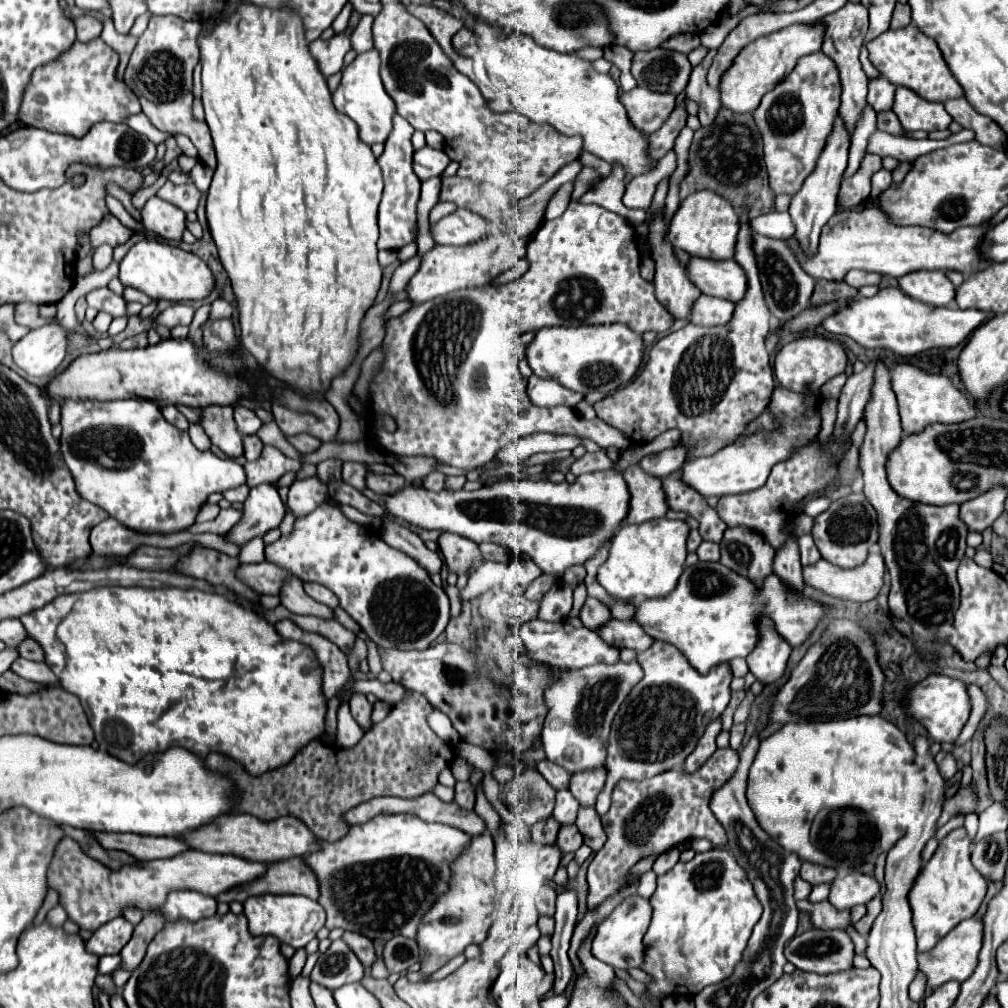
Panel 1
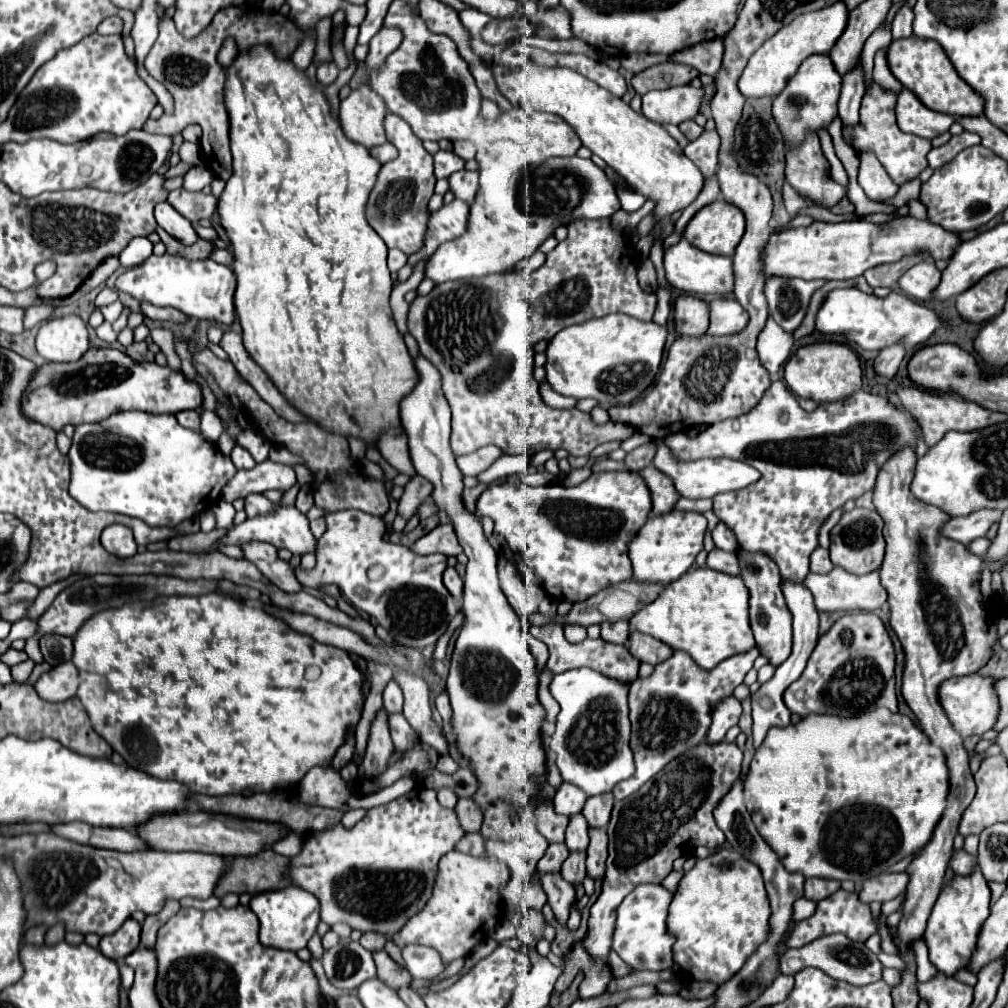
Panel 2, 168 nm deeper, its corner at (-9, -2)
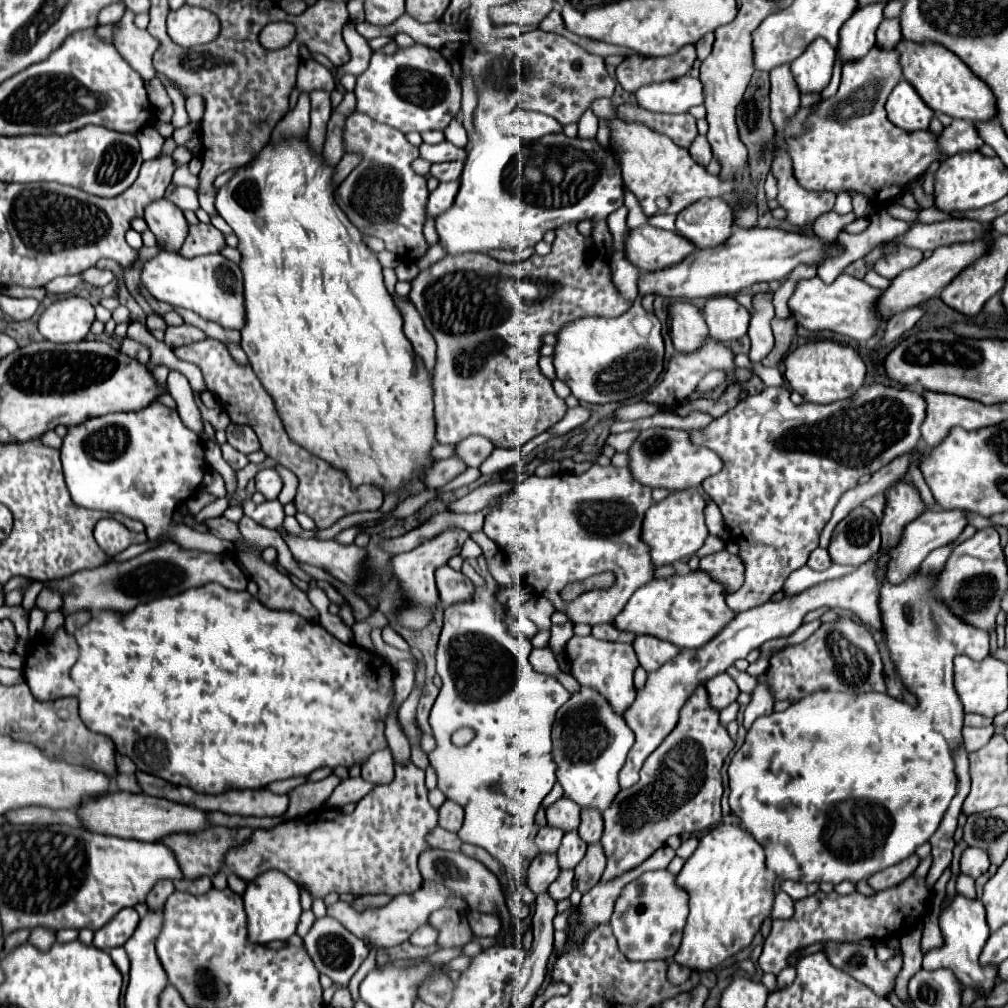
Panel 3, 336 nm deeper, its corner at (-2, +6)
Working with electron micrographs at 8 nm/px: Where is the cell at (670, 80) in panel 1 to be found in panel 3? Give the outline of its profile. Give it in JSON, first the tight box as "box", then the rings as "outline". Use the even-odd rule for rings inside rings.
{"box":[617,44,695,92],"outline":[[[693,44],[683,46],[679,52],[663,58],[639,58],[627,56],[625,62],[617,66],[617,80],[627,92],[635,92],[645,84],[671,80],[683,76],[691,70],[695,62]]]}

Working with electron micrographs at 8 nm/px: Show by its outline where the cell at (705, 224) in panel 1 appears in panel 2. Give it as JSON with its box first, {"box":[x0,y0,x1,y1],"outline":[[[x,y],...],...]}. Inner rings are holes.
{"box":[684,200,744,256],"outline":[[[724,200],[704,206],[684,230],[684,238],[692,246],[720,256],[734,256],[742,234],[744,214]]]}

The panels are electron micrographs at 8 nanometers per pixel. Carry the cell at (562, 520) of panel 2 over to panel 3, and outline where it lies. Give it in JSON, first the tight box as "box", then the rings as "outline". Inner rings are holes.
{"box":[485,464,653,624],"outline":[[[593,464],[585,474],[557,474],[557,476],[529,476],[513,492],[497,496],[489,504],[489,514],[485,516],[485,534],[499,544],[501,550],[513,552],[527,562],[525,580],[537,590],[537,594],[549,598],[557,610],[565,612],[571,622],[599,624],[613,622],[615,616],[623,610],[631,594],[645,586],[653,578],[653,566],[647,556],[647,544],[641,540],[641,522],[647,508],[653,504],[651,488],[637,482],[627,468],[617,468],[613,464],[599,466]],[[611,572],[615,574],[615,584],[611,588],[595,588],[583,592],[577,600],[561,600],[561,590],[573,582],[587,580],[591,576]]]}

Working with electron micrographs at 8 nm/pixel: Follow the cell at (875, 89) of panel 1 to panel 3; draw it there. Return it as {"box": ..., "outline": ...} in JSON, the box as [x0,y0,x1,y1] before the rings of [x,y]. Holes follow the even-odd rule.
{"box":[875,20,901,50],"outline":[[[883,20],[877,28],[877,42],[875,46],[879,50],[891,50],[895,42],[901,40],[901,26],[899,20]]]}

